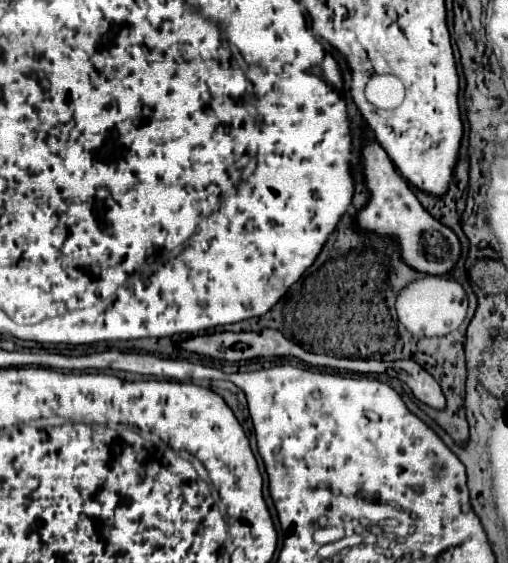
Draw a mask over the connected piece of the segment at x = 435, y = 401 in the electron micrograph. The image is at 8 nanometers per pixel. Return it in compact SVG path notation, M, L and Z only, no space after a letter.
M399 361L399 369L391 371L391 375L407 383L407 387L415 393L415 397L425 405L433 409L445 409L445 395L439 383L415 361Z

